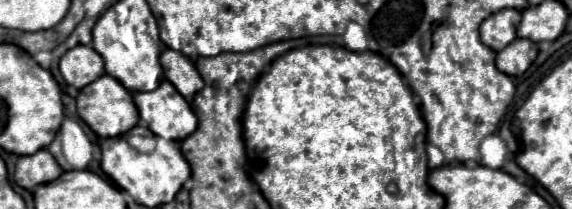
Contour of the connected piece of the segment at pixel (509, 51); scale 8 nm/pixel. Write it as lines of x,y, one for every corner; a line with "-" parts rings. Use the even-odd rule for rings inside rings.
516,38
496,54
496,66
508,76
522,76
538,56
538,46
532,40

